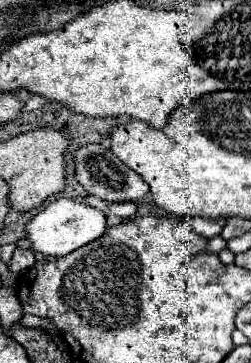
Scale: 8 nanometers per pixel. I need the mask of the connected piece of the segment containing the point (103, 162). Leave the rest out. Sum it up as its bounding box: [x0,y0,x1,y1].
[75,145,149,201]

